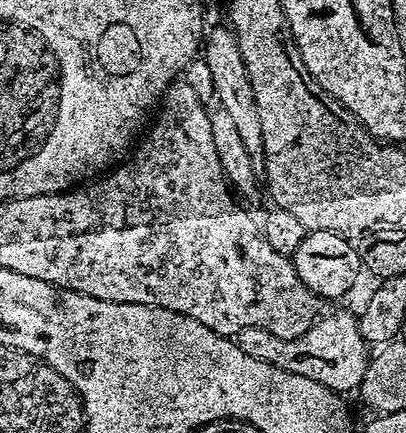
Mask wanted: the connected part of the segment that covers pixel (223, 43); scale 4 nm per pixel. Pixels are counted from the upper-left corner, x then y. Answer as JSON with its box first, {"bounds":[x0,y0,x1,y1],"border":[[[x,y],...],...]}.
{"bounds":[202,27,264,173],"border":[[[231,27],[216,28],[207,33],[202,40],[202,58],[210,69],[211,81],[215,92],[215,103],[222,110],[227,110],[230,118],[242,137],[242,146],[246,146],[246,154],[250,154],[250,162],[256,173],[264,171],[264,153],[260,147],[260,119],[258,106],[254,102],[254,86],[250,86],[250,74],[246,70],[246,62],[242,62],[240,48],[236,44]]]}

